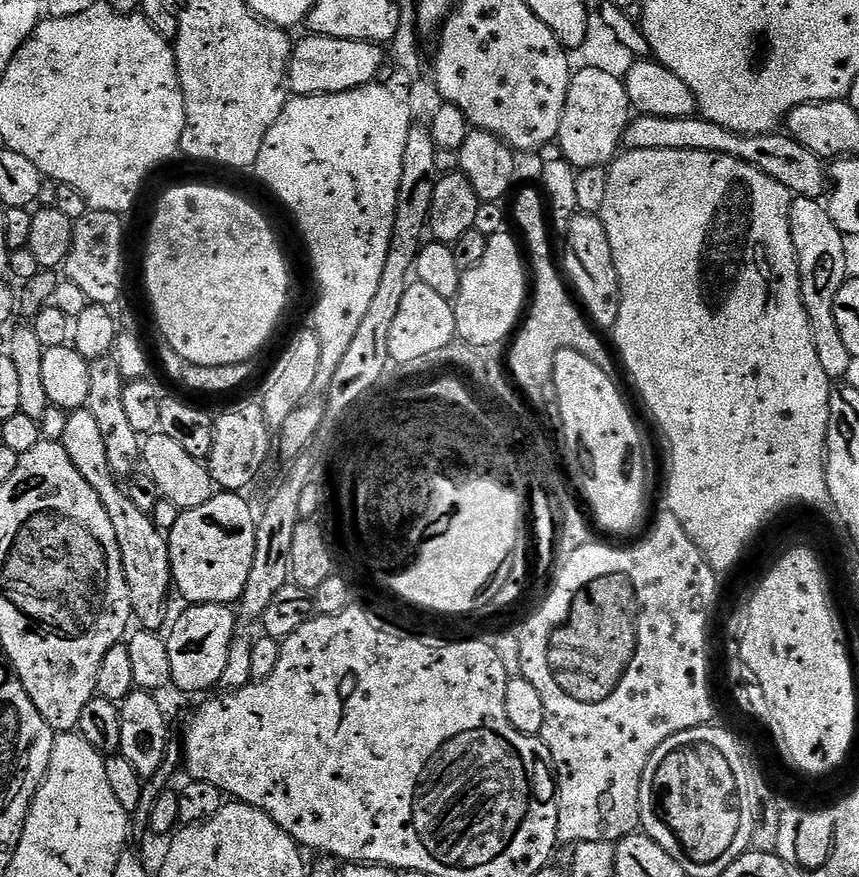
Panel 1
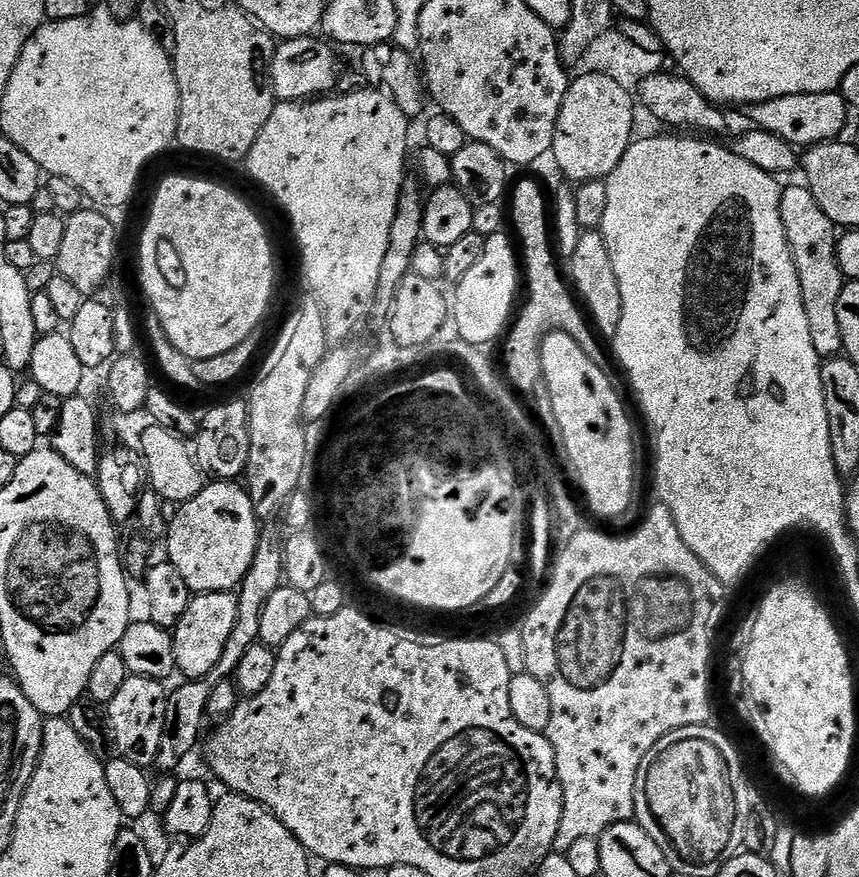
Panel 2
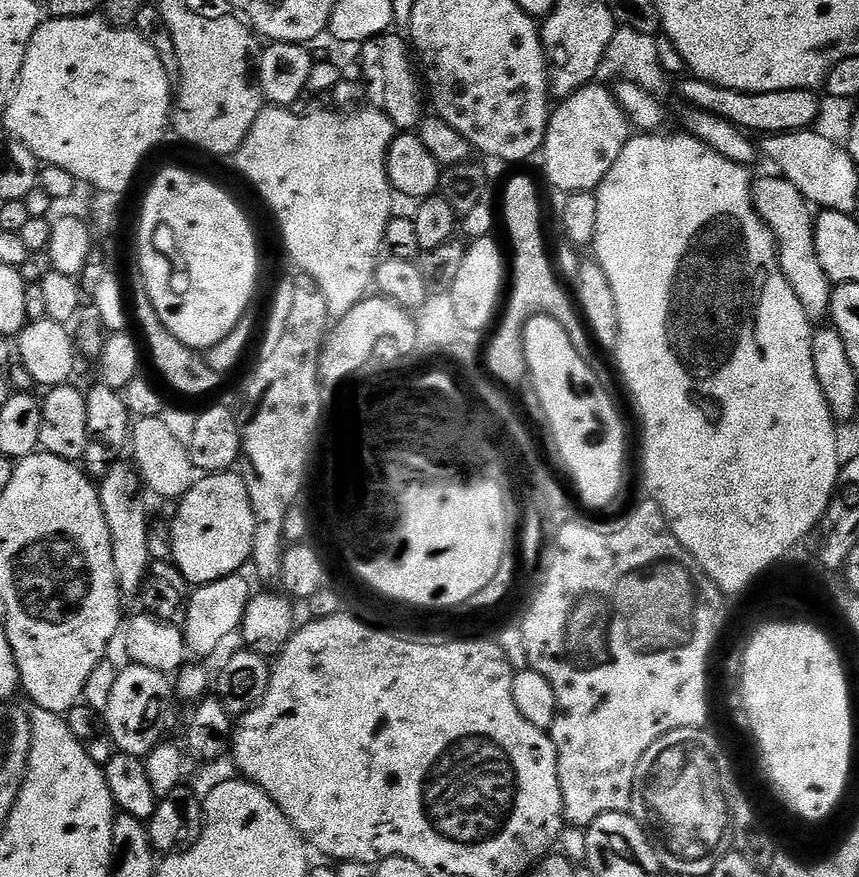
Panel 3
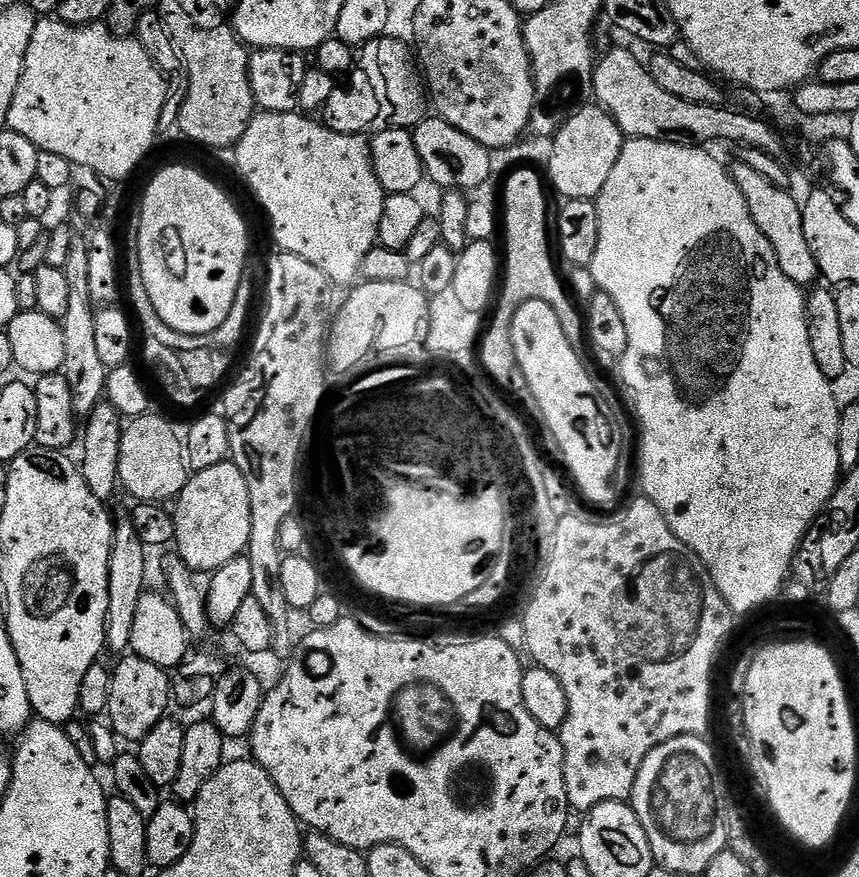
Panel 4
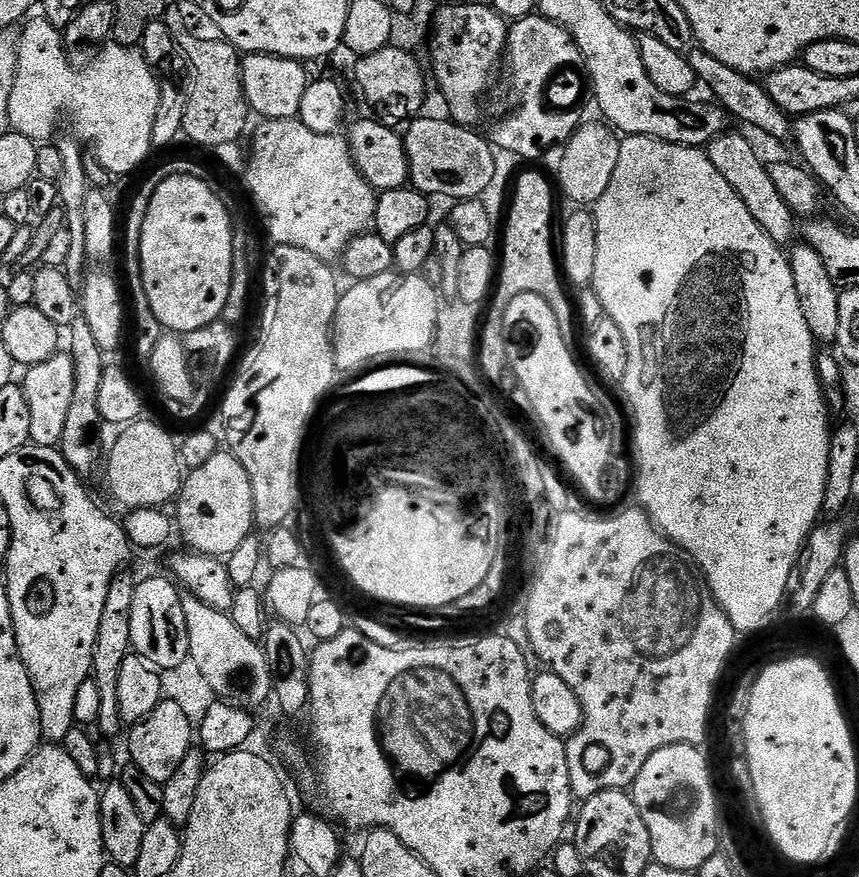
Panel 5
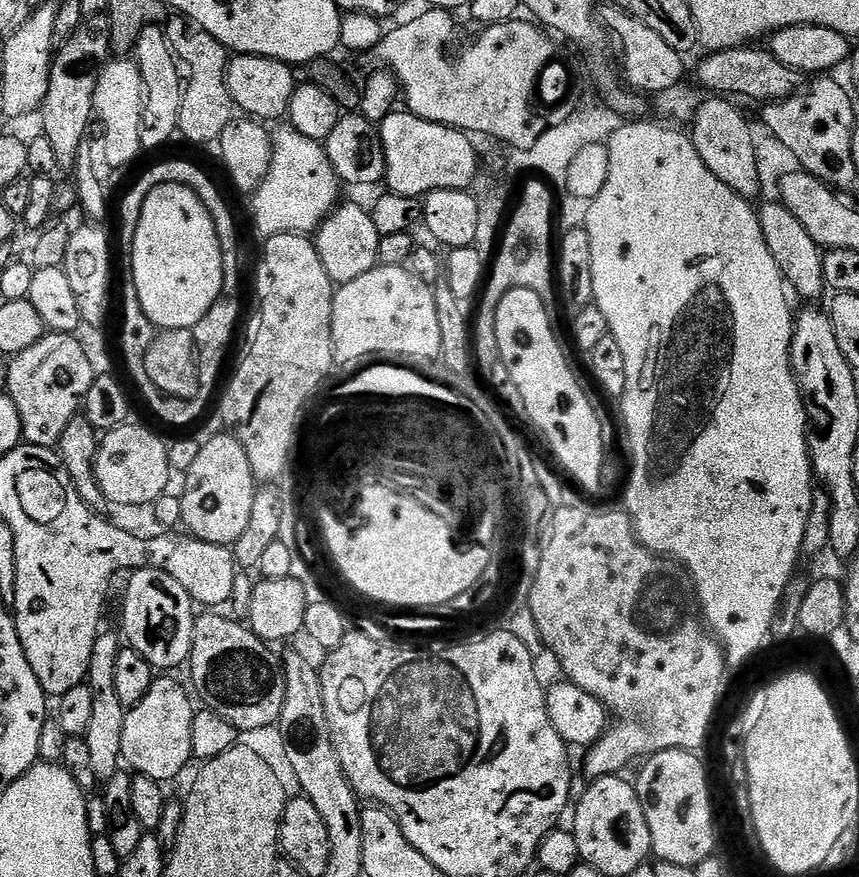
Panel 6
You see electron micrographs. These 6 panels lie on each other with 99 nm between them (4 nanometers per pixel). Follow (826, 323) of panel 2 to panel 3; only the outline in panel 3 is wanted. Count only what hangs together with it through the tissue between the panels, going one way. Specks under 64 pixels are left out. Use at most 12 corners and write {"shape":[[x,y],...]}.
{"shape":[[779,174],[752,186],[806,318],[829,319],[832,280],[813,205]]}

